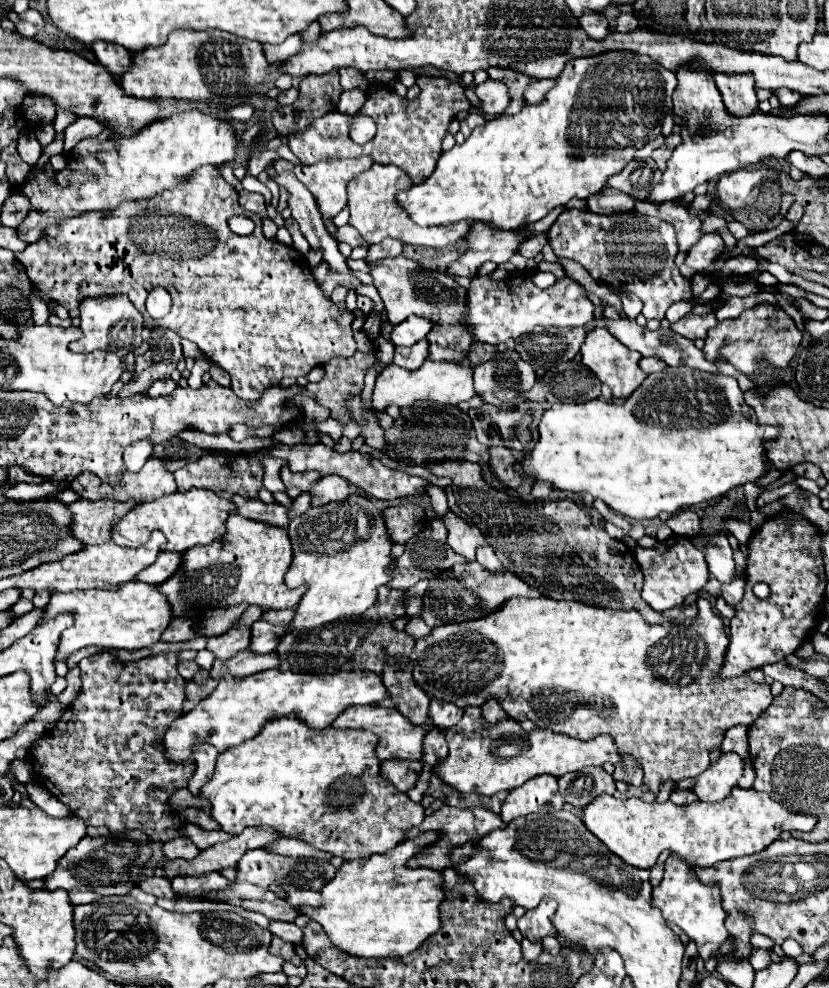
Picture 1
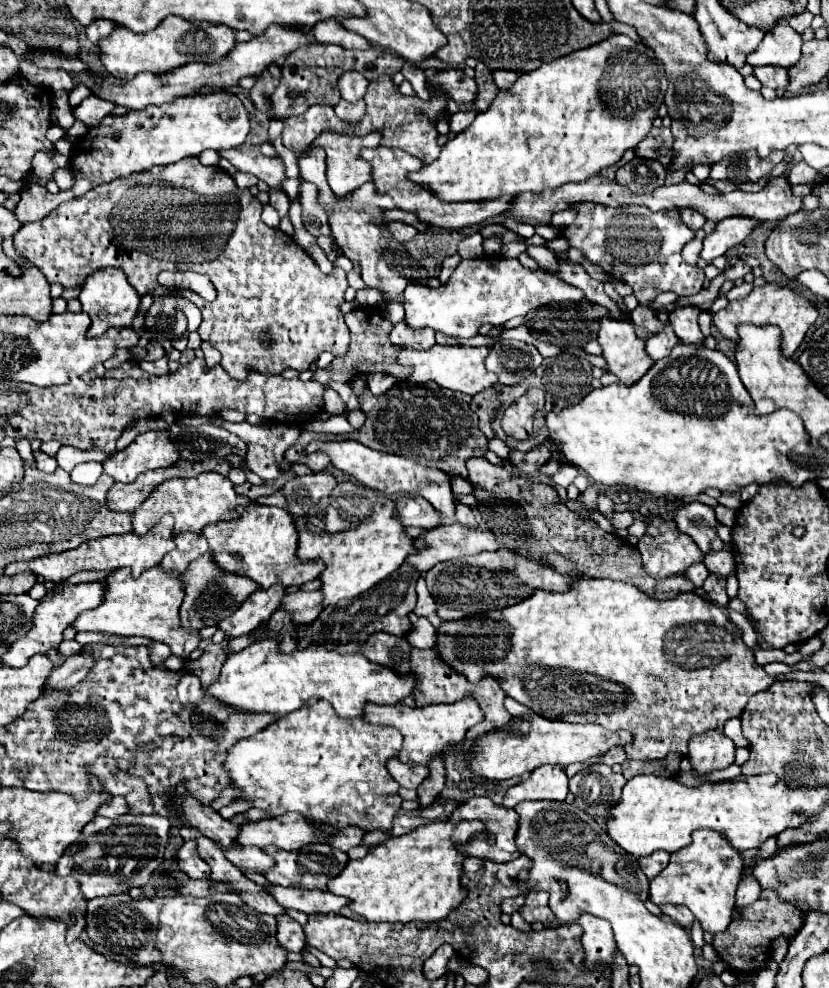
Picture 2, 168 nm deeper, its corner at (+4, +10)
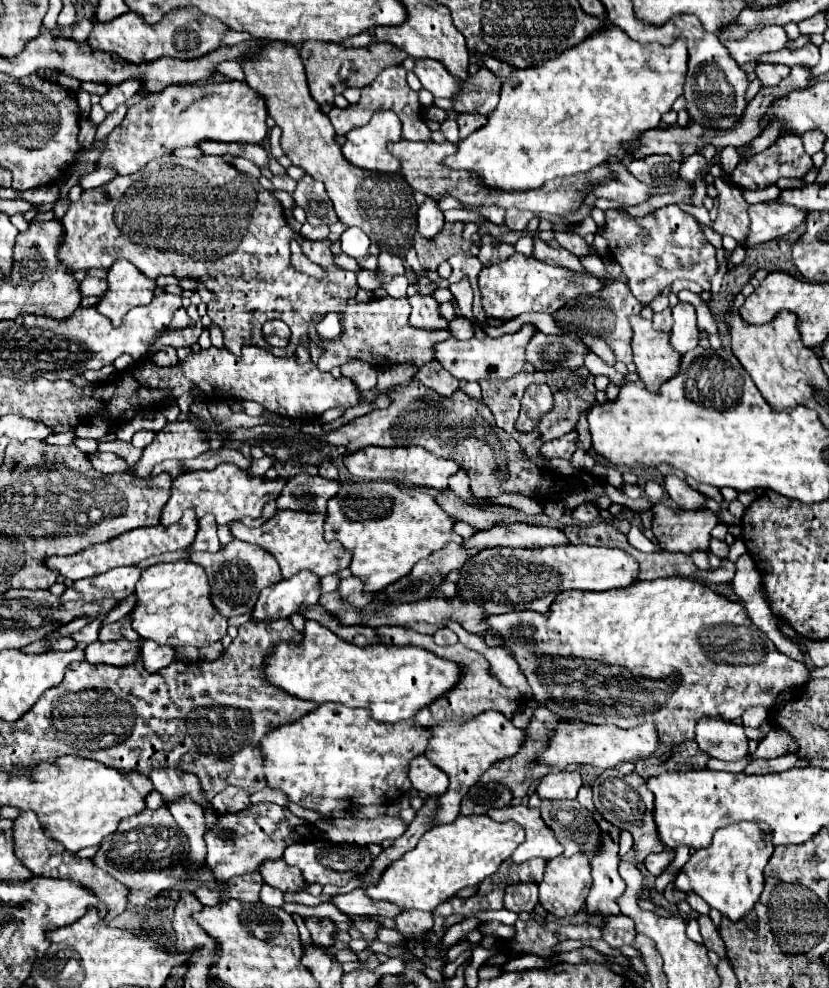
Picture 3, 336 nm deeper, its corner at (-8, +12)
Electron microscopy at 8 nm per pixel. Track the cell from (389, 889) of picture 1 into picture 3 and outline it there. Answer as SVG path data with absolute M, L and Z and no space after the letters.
M458 816L454 822L450 824L440 824L440 826L432 826L416 844L414 850L406 852L400 860L392 862L380 876L380 880L376 884L370 884L368 888L364 888L364 892L374 898L374 900L386 900L402 910L426 910L426 912L434 912L438 904L446 902L448 898L456 896L462 888L468 886L476 886L480 884L484 878L492 876L498 866L510 858L510 854L518 848L518 844L524 842L524 830L520 824L516 822L494 822L488 816Z

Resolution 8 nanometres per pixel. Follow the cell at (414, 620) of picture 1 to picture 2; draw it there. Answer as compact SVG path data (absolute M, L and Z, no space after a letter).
M420 618L412 630L406 634L406 640L414 646L414 648L434 648L436 642L438 642L438 636L436 636L436 628L426 620L426 618Z

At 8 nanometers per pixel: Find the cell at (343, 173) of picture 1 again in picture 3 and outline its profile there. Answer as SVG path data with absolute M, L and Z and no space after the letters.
M378 112L366 126L348 132L342 154L352 166L394 174L400 170L400 162L386 150L386 142L398 142L402 138L400 130L402 126L394 112Z

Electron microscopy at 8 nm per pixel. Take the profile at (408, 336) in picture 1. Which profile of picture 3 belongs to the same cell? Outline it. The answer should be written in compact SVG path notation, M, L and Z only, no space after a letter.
M516 252L504 262L484 266L478 274L478 288L482 294L482 310L486 318L500 318L500 320L510 320L516 318L524 312L550 312L562 308L566 302L582 296L582 294L592 294L600 288L604 288L602 278L594 274L578 274L570 272L564 268L554 268L548 264L538 262L536 258L522 256Z

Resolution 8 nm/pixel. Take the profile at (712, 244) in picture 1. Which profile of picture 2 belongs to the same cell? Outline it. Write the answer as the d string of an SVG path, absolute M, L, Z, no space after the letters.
M744 216L724 218L722 222L718 222L716 230L704 238L704 248L700 252L700 258L704 258L710 264L714 258L724 256L732 246L744 242L756 226L760 226L760 220L754 218L744 218Z

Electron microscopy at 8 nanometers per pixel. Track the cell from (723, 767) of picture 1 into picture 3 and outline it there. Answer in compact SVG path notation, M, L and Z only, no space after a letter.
M702 718L696 724L696 742L710 758L734 762L748 756L748 738L744 728L720 718Z

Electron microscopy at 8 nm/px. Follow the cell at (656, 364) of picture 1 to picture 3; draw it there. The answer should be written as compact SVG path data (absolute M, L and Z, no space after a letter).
M678 302L672 308L672 332L670 344L676 352L684 354L698 346L698 326L696 326L696 310L688 302Z

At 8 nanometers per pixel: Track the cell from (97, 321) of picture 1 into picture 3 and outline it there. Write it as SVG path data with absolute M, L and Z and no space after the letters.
M116 260L106 276L108 290L100 296L96 310L120 326L126 312L134 306L146 306L154 298L156 282L146 278L128 260Z

